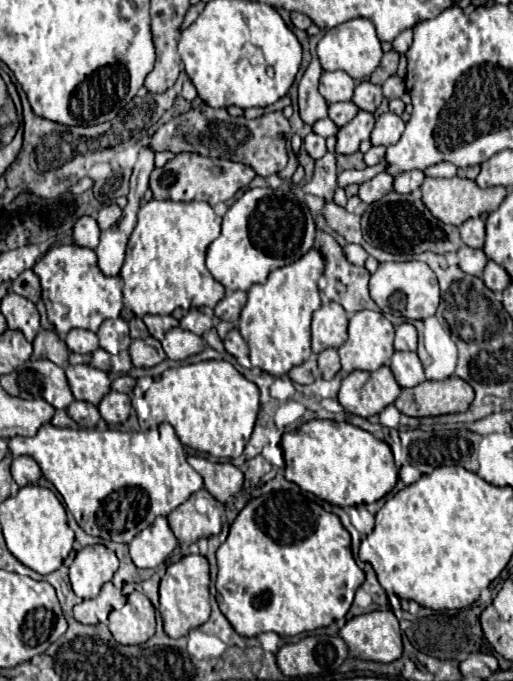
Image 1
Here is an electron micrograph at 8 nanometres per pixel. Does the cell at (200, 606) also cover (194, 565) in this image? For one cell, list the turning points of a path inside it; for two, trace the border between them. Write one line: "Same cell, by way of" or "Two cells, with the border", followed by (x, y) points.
Same cell, by way of (196, 587)

